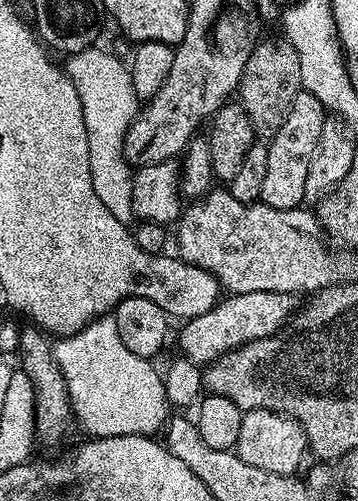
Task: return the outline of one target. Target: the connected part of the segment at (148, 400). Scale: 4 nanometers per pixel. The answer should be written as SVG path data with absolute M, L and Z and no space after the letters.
M112 315L96 317L87 327L70 337L53 341L53 354L63 373L69 392L69 405L73 409L76 424L86 429L90 438L118 437L119 435L153 435L166 424L171 413L171 404L165 394L165 382L162 374L157 374L154 362L147 357L131 355L123 339L119 339L119 330L115 328Z

